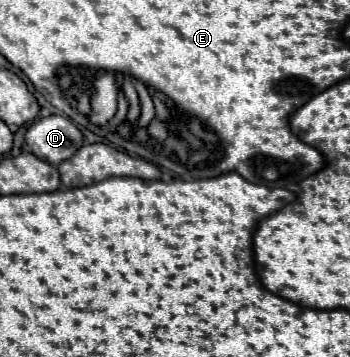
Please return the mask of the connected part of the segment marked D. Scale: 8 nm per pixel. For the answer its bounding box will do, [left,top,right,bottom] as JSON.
[25,115,83,165]

